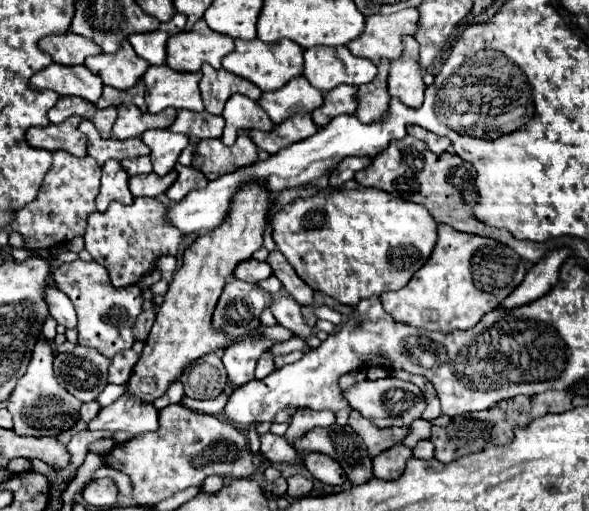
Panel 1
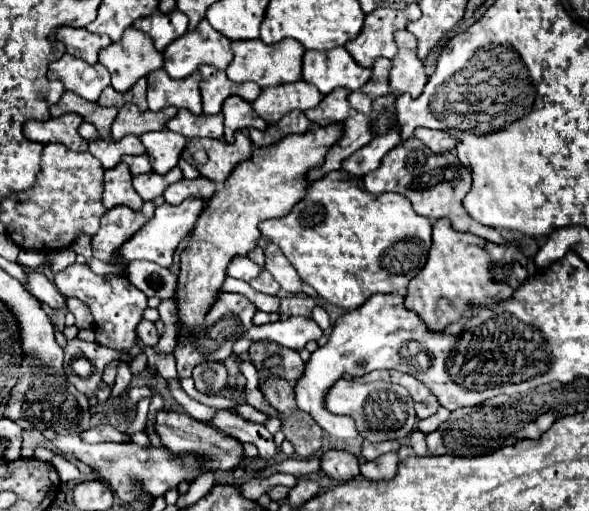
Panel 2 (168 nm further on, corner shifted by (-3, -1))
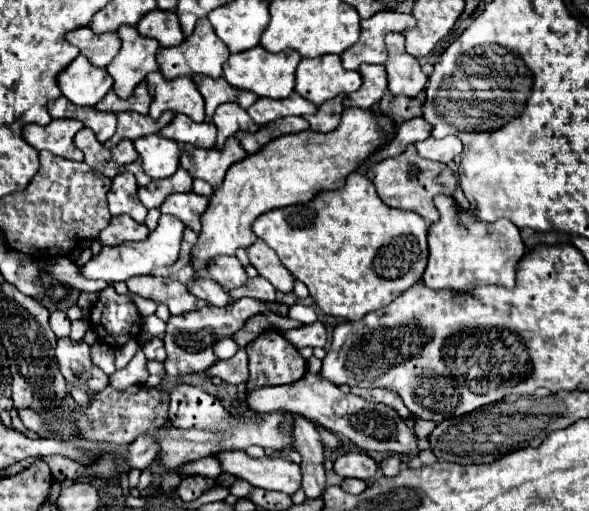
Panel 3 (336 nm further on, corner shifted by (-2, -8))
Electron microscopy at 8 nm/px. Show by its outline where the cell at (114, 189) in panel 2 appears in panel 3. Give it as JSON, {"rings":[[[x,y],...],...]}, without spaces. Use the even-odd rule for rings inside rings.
{"rings":[[[121,172],[113,178],[107,202],[109,202],[109,212],[113,216],[129,214],[135,222],[143,222],[147,216],[147,208],[137,198],[135,176],[129,172]]]}

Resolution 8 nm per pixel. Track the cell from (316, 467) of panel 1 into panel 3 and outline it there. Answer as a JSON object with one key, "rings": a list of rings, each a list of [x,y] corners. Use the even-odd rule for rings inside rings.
{"rings":[[[349,452],[349,454],[341,454],[337,456],[333,470],[341,476],[341,478],[361,478],[361,480],[369,480],[375,476],[377,472],[377,464],[373,458],[369,458],[367,454],[359,454],[359,452]]]}

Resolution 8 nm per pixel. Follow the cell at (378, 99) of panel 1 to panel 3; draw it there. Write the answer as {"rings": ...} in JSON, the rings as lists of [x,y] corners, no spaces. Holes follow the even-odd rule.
{"rings":[[[363,64],[359,68],[359,74],[363,76],[363,84],[357,92],[347,94],[345,96],[345,106],[347,108],[371,108],[375,106],[385,90],[387,90],[387,76],[385,76],[385,66],[377,66],[377,64]]]}

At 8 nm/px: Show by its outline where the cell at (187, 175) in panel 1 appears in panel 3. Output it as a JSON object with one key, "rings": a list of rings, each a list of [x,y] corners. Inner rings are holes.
{"rings":[[[185,192],[185,194],[171,194],[165,198],[165,202],[161,204],[161,212],[163,214],[171,214],[177,216],[187,228],[199,232],[201,224],[199,218],[205,212],[205,208],[209,206],[209,198],[195,194],[195,192]]]}

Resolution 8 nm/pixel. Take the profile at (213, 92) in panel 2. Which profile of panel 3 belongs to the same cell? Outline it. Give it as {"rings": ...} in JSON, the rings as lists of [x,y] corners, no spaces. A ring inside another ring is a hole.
{"rings":[[[193,76],[193,80],[195,80],[195,86],[205,100],[205,114],[207,114],[205,120],[207,122],[211,122],[215,108],[223,102],[235,102],[247,110],[257,100],[257,94],[229,86],[225,78],[215,80],[215,78],[207,78],[207,76]]]}

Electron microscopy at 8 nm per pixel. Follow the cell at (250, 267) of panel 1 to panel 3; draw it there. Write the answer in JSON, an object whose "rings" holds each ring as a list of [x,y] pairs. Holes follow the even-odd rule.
{"rings":[[[221,256],[221,258],[215,258],[215,262],[209,264],[207,268],[209,276],[219,282],[225,290],[233,290],[237,286],[243,286],[249,278],[247,278],[247,272],[245,268],[241,266],[241,262],[235,258],[235,256]]]}

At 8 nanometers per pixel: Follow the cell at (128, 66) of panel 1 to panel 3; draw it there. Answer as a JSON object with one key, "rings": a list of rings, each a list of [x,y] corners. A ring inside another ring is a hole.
{"rings":[[[121,26],[117,34],[121,38],[121,50],[109,62],[107,72],[113,78],[113,92],[119,98],[129,98],[135,86],[149,72],[157,70],[155,54],[159,50],[159,42],[155,42],[153,38],[141,36],[131,26]]]}

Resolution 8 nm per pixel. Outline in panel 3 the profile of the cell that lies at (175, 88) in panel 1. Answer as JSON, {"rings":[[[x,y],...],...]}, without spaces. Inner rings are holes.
{"rings":[[[151,72],[147,76],[147,86],[153,98],[149,108],[151,118],[159,118],[165,110],[173,110],[179,114],[187,114],[195,122],[205,120],[203,96],[189,76],[165,80],[161,72]]]}

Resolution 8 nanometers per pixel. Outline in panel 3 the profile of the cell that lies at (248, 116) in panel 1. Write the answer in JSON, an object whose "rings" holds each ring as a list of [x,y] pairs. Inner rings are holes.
{"rings":[[[225,102],[221,104],[215,114],[213,114],[213,124],[217,126],[219,130],[219,136],[217,136],[217,144],[215,148],[223,148],[225,146],[225,140],[233,134],[237,134],[239,130],[245,130],[245,132],[255,132],[259,126],[251,120],[251,116],[237,104],[233,102]]]}

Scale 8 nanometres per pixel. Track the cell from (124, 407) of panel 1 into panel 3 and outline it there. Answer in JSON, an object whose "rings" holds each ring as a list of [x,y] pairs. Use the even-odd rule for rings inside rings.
{"rings":[[[219,450],[213,454],[221,470],[263,490],[293,494],[301,486],[299,464],[285,458],[251,458],[245,450]]]}

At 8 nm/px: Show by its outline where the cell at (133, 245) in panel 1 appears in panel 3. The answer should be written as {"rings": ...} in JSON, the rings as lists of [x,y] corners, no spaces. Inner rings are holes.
{"rings":[[[121,214],[111,218],[109,226],[101,230],[97,240],[101,242],[101,246],[119,246],[127,240],[147,238],[147,234],[149,234],[149,228],[145,224],[137,224],[133,218]]]}

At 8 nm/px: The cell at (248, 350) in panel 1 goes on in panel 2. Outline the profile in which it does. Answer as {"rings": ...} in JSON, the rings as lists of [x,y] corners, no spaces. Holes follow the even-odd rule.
{"rings":[[[284,317],[276,323],[268,323],[262,327],[248,329],[236,343],[234,355],[248,351],[252,341],[276,341],[288,349],[302,349],[308,341],[317,341],[323,335],[322,329],[308,317]]]}

